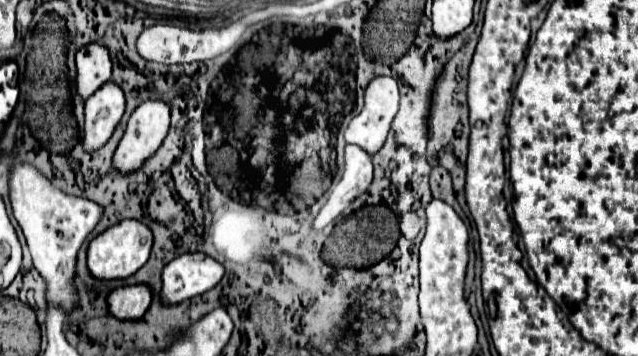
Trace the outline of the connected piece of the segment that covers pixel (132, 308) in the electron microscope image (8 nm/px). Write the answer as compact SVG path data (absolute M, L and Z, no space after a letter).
M132 285L132 287L118 287L108 295L110 313L118 319L140 319L152 301L152 287L150 285Z

